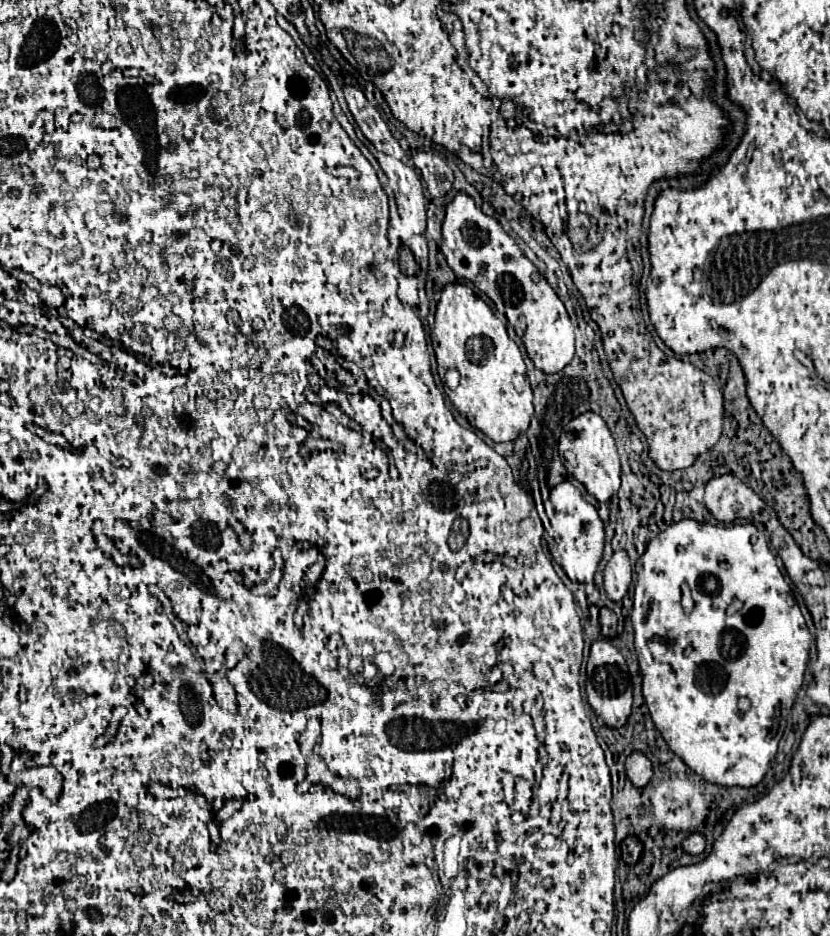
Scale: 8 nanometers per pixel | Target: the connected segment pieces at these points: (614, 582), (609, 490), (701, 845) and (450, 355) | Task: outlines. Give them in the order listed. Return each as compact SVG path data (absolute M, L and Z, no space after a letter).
M617 550L605 566L605 592L609 600L619 602L629 592L633 568L625 550Z
M585 412L585 414L573 418L561 432L558 440L558 451L560 455L565 454L565 452L575 454L577 466L565 466L565 468L575 480L579 480L587 488L587 492L595 500L607 502L611 496L615 496L619 492L619 486L621 486L619 454L617 454L617 448L615 448L615 440L613 440L605 420L599 414Z
M691 834L683 840L683 850L687 854L701 854L705 850L705 838L703 834Z
M447 284L441 290L431 342L439 368L455 368L461 374L461 384L457 390L449 392L449 400L473 428L481 430L493 442L513 442L529 428L533 416L533 392L521 352L507 336L505 324L469 286Z

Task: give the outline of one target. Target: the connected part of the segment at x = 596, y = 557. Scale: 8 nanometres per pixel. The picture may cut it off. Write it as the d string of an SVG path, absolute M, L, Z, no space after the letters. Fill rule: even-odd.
M568 481L550 490L550 496L544 502L544 508L551 524L549 534L547 534L547 544L549 544L549 552L553 560L565 570L571 582L577 582L577 584L593 582L595 570L603 556L603 538L605 538L603 522L597 510Z

